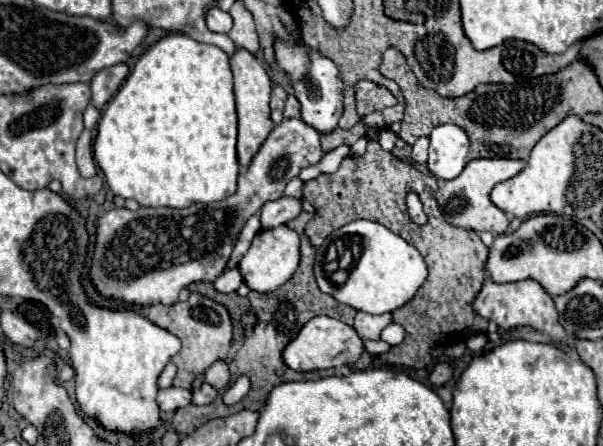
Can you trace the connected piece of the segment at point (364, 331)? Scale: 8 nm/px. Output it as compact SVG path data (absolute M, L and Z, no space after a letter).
M358 311L354 317L354 329L362 339L380 339L380 331L392 323L392 313L384 315L370 315L364 311Z

